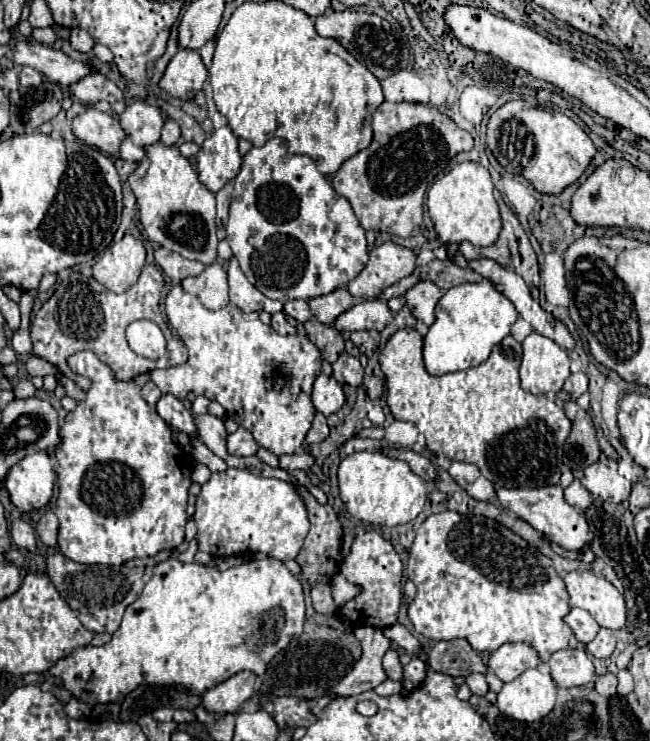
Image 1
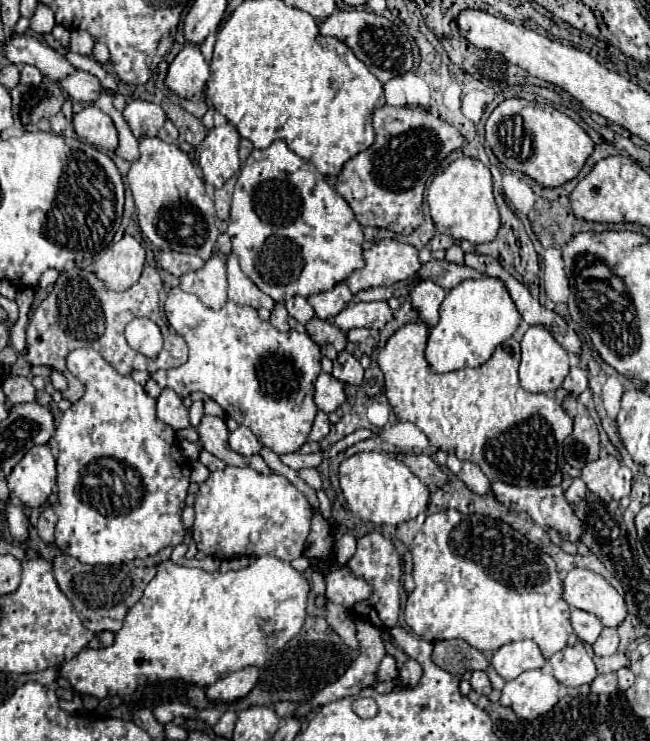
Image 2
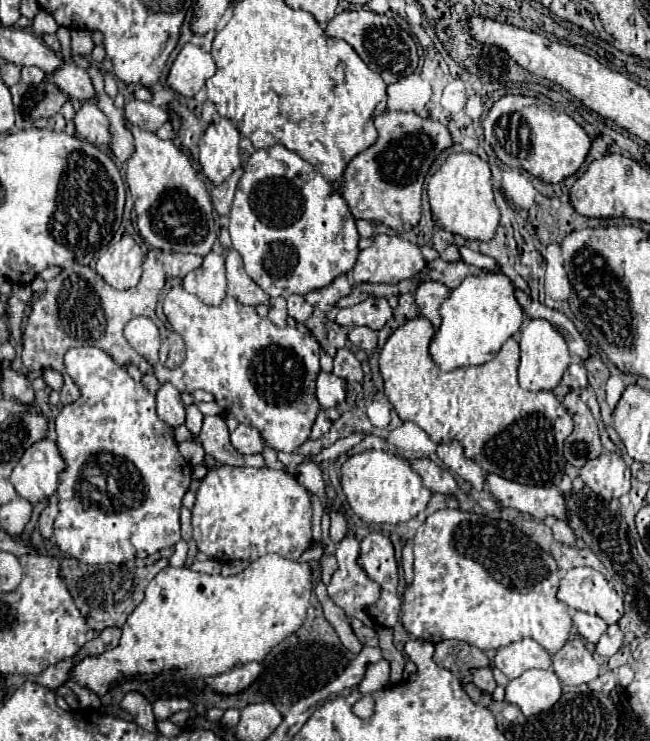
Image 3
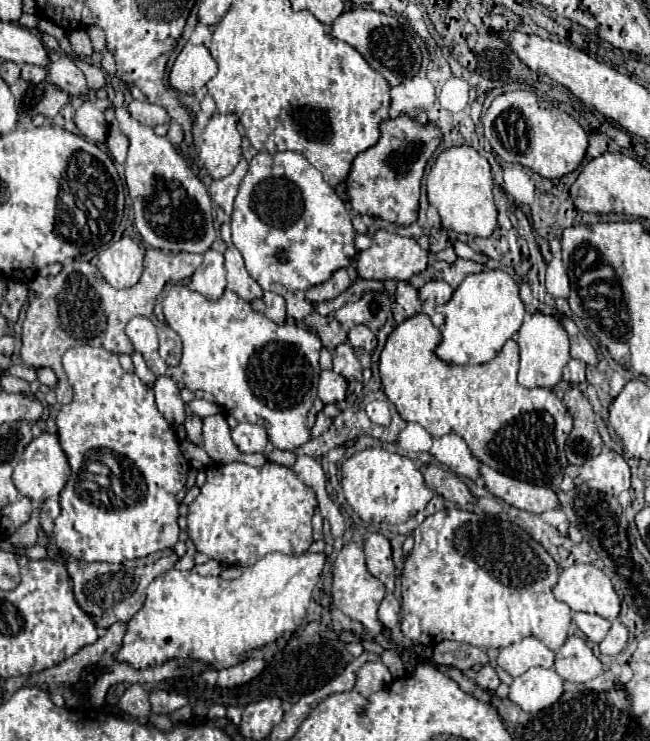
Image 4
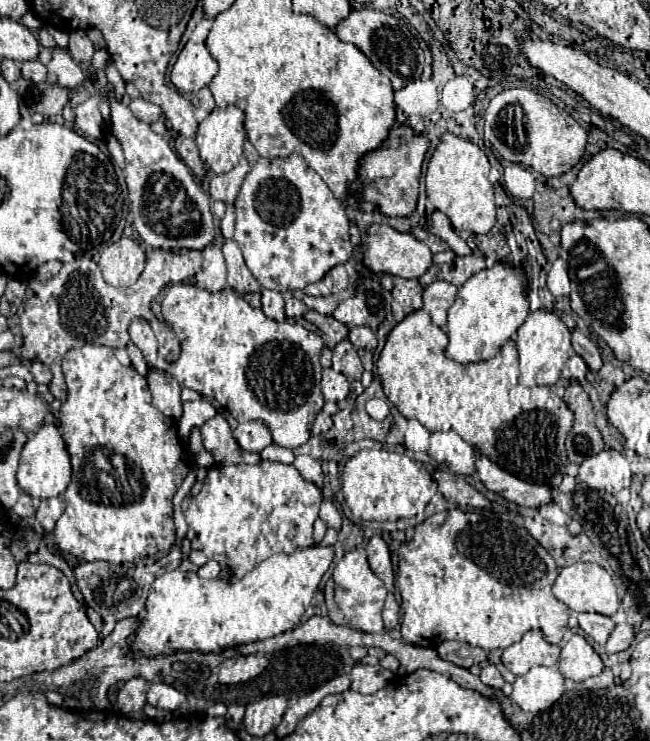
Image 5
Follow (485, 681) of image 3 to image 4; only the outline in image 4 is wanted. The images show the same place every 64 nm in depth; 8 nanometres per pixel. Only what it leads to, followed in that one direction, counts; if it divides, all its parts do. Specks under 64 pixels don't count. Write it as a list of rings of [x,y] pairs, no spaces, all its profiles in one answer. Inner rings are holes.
[[[486,664],[486,666],[482,666],[482,668],[478,670],[476,682],[478,682],[482,688],[486,688],[486,690],[496,690],[496,688],[500,686],[500,678],[498,678],[496,670],[494,670],[490,664]]]

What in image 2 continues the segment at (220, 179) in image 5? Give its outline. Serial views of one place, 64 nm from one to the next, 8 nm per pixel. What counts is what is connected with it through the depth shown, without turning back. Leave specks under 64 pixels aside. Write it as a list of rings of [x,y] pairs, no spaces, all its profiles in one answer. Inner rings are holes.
[[[232,176],[230,180],[224,182],[222,188],[214,190],[214,206],[216,206],[216,214],[220,220],[228,220],[230,216],[230,204],[232,204],[232,192],[234,192],[236,180],[238,176]]]

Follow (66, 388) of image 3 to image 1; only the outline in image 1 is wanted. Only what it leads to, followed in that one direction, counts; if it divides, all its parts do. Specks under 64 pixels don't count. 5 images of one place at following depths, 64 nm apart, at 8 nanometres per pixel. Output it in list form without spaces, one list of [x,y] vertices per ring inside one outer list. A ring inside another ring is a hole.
[[[144,266],[140,280],[126,290],[124,294],[114,294],[110,290],[106,290],[98,280],[94,278],[86,278],[80,272],[70,272],[68,276],[64,276],[58,282],[58,288],[54,290],[54,294],[48,298],[48,302],[42,304],[42,308],[36,312],[32,326],[30,326],[30,338],[32,338],[32,346],[34,346],[34,356],[48,360],[50,364],[54,364],[64,376],[72,378],[78,388],[88,390],[90,380],[78,378],[72,374],[72,370],[66,364],[66,358],[72,352],[78,350],[92,350],[100,356],[100,360],[104,360],[104,364],[108,364],[116,376],[120,376],[120,380],[132,380],[134,376],[142,374],[142,372],[150,372],[154,368],[170,368],[170,366],[178,366],[184,364],[188,360],[188,350],[184,346],[184,342],[180,338],[176,338],[168,324],[162,320],[160,316],[160,288],[163,288],[163,274],[156,266]],[[140,318],[148,318],[152,322],[156,322],[166,336],[166,354],[162,360],[128,360],[130,352],[128,352],[128,342],[124,336],[124,330],[130,322],[140,320]]]

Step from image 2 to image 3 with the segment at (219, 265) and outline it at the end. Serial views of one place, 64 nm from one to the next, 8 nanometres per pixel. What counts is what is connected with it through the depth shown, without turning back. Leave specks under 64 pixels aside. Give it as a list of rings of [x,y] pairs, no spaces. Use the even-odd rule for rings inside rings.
[[[208,252],[198,270],[190,272],[182,282],[186,292],[200,296],[206,304],[220,304],[226,296],[226,268],[224,256]]]

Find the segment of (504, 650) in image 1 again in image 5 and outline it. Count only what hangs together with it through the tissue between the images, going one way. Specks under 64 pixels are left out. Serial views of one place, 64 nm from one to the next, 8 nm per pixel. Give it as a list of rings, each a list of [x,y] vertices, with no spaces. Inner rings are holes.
[[[530,630],[522,636],[520,642],[508,646],[502,652],[502,664],[514,676],[526,674],[532,666],[556,666],[560,656],[560,648],[544,640],[540,630]]]

